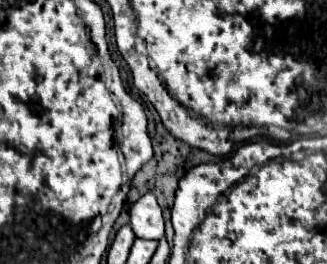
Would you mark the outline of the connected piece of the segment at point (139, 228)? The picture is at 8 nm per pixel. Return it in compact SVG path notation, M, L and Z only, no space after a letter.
M144 194L136 204L132 204L130 226L138 238L148 238L148 240L164 238L162 210L154 194Z

